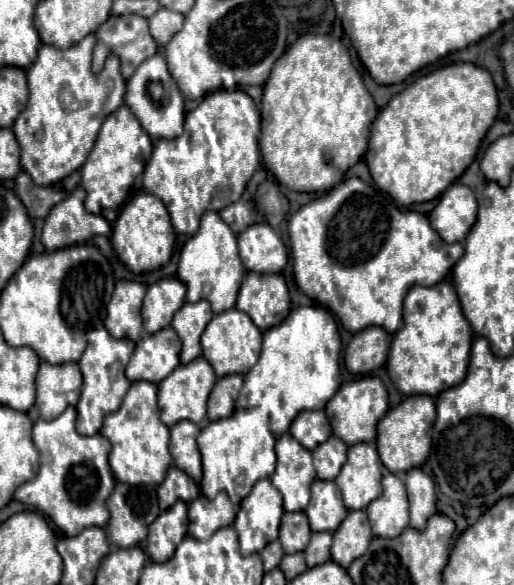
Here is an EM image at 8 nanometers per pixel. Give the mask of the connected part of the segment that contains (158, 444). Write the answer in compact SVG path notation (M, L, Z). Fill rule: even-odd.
M134 382L122 406L104 418L100 434L112 442L110 466L118 482L128 482L132 486L158 486L164 480L164 474L172 464L172 456L168 452L170 430L160 422L158 386L154 382Z

